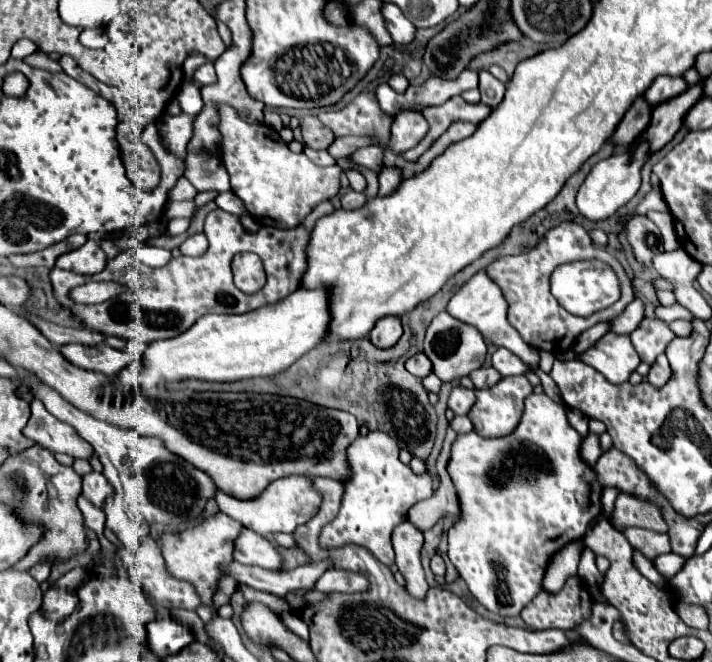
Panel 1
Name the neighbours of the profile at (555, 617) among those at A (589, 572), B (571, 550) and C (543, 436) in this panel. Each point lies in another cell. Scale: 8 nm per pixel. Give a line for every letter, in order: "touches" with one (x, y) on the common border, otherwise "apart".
A: touches (581, 581)
B: touches (561, 587)
C: touches (529, 601)

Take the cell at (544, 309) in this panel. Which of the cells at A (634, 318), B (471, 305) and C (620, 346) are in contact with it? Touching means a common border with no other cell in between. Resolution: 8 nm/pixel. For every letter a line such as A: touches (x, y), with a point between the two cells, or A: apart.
A: touches (623, 310)
B: touches (506, 311)
C: touches (564, 352)

